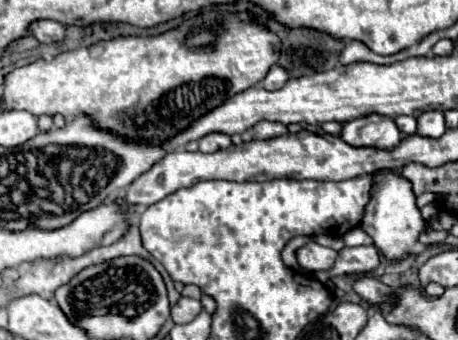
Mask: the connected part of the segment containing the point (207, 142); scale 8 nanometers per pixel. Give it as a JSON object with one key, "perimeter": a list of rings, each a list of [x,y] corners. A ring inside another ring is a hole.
{"perimeter":[[[212,132],[210,136],[204,136],[200,140],[200,150],[210,154],[210,152],[216,152],[216,150],[224,150],[228,148],[232,142],[230,142],[230,136],[222,136],[222,132]]]}

